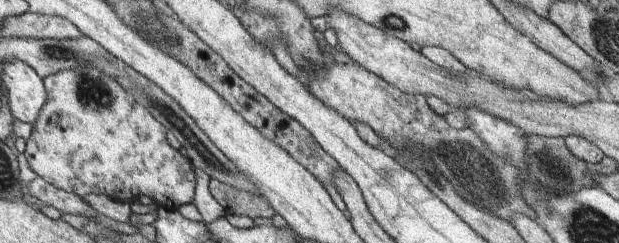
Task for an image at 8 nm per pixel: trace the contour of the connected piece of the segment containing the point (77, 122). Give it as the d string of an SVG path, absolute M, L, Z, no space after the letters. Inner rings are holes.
M76 67L75 69L60 71L43 78L44 86L47 90L47 100L40 109L40 115L32 123L33 129L26 141L26 158L31 169L42 177L47 183L65 190L73 192L83 197L87 194L105 194L115 201L131 203L140 195L148 195L159 206L170 210L177 210L181 205L187 205L193 201L193 193L195 193L195 175L193 175L193 167L189 163L190 159L185 159L179 151L175 151L169 143L167 143L167 131L165 126L161 125L145 107L135 101L135 98L123 89L121 85L115 81L110 75L99 71L94 67Z

